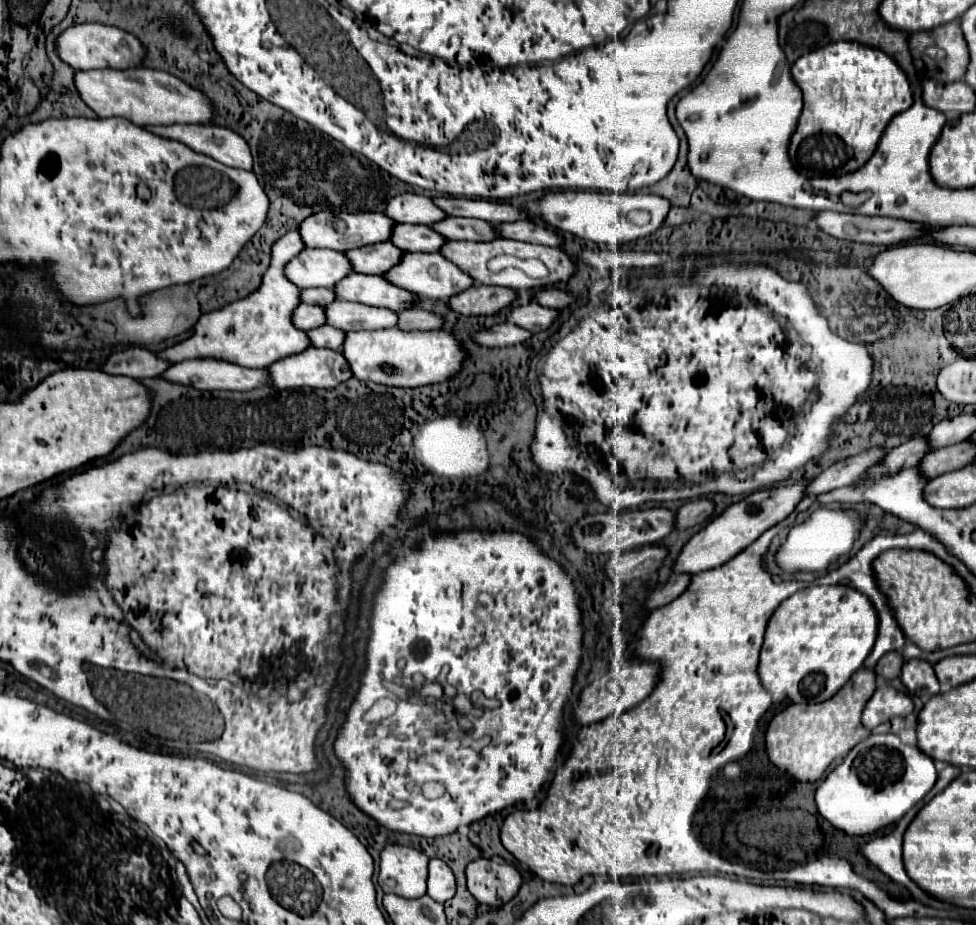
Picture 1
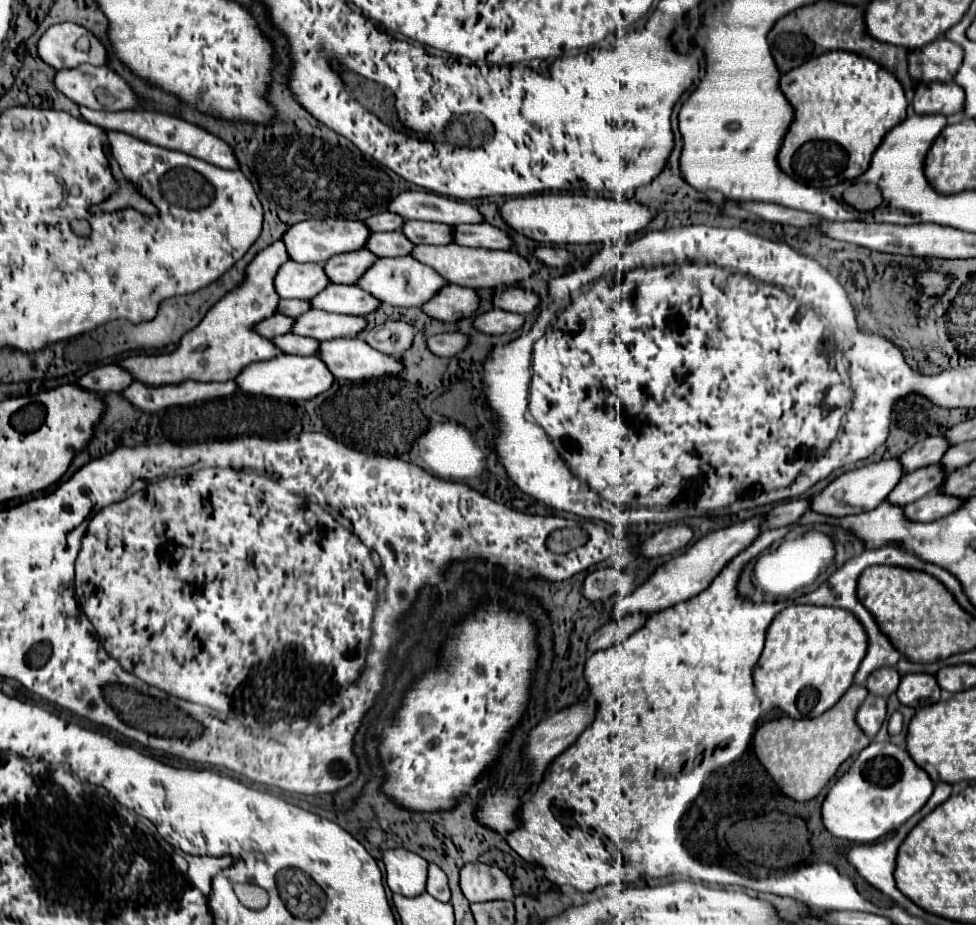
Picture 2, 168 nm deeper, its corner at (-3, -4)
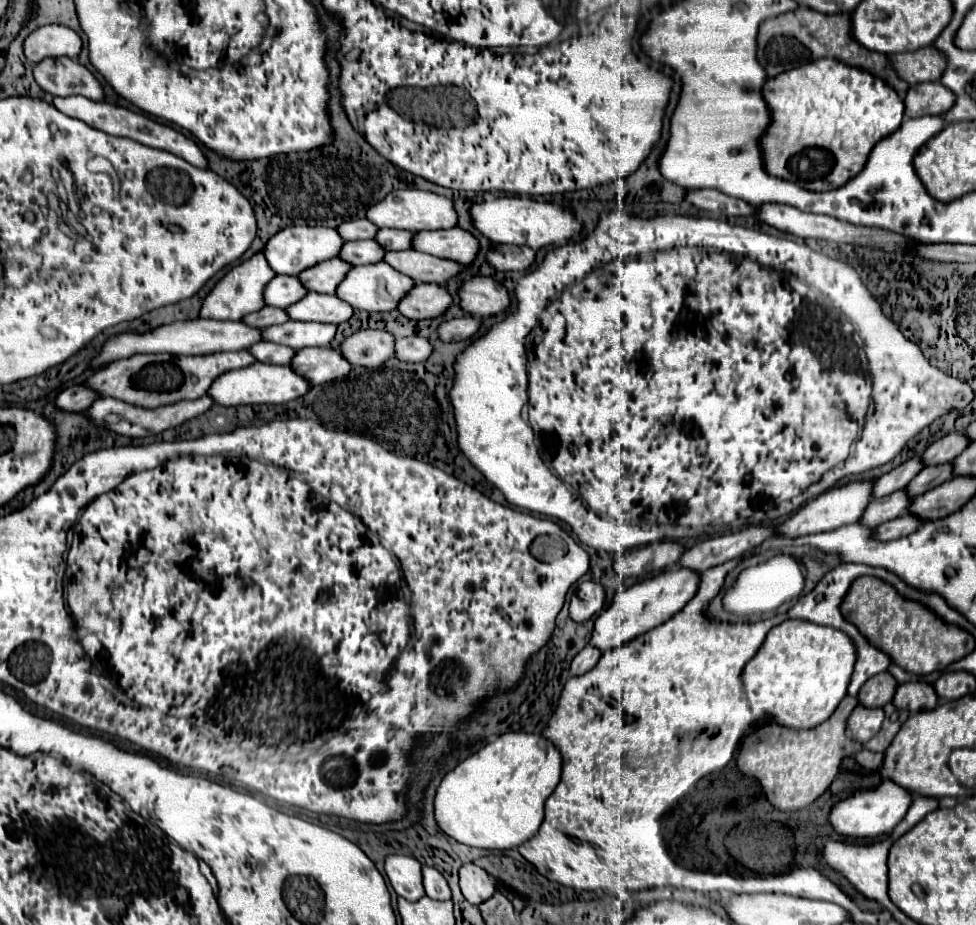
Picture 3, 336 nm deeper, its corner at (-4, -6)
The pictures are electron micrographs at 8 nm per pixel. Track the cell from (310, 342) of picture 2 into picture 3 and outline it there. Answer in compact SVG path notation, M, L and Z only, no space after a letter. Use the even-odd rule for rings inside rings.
M258 341L254 343L248 353L260 361L260 363L270 363L270 365L288 365L294 349L288 349L284 345L276 345L276 343L268 343L268 341Z

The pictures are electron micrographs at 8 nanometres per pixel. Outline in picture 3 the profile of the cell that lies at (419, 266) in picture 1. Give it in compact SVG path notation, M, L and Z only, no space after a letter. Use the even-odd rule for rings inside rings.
M376 263L352 267L336 287L336 297L362 311L394 311L400 293L414 285L410 277L396 273L390 265Z

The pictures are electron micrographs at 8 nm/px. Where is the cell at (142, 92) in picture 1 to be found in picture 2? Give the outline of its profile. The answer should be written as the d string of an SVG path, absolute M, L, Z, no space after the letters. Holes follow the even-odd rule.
M75 67L75 69L63 69L55 75L57 89L73 99L77 105L97 109L97 111L125 111L125 109L137 109L141 103L141 97L109 67Z

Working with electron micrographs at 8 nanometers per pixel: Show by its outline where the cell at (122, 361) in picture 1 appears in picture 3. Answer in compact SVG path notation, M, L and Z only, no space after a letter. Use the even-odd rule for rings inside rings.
M74 385L70 389L64 389L60 391L60 395L56 397L54 405L56 409L62 409L62 411L68 411L68 413L82 413L86 411L92 401L96 401L98 397L94 393L88 393L82 385Z

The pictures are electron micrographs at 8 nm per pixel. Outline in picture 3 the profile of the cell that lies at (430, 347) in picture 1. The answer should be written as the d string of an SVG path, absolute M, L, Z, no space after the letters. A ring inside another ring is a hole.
M306 347L298 349L290 361L290 367L310 385L322 385L340 377L346 377L352 369L348 361L342 361L340 353L332 347Z

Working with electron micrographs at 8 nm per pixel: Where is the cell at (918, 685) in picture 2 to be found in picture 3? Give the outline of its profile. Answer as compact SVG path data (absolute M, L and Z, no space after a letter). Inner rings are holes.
M924 681L898 685L896 695L892 699L896 709L910 711L910 713L930 711L936 707L936 701L938 701L938 697L936 697L934 687L930 683L924 683Z

